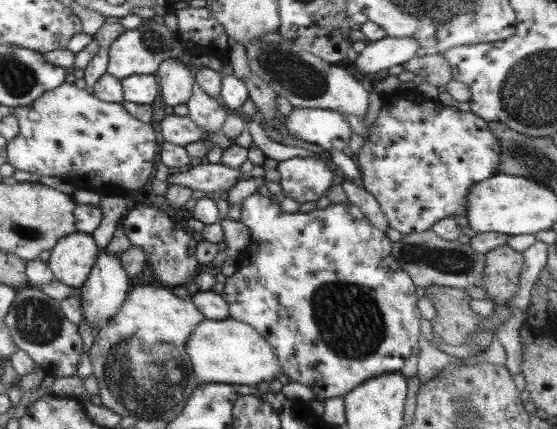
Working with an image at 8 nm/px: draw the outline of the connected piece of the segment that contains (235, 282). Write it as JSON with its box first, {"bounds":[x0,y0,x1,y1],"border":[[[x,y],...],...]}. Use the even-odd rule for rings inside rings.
{"bounds":[221,193,418,400],"border":[[[254,193],[242,200],[240,205],[239,222],[246,226],[250,232],[250,242],[244,251],[235,257],[238,263],[235,274],[226,277],[223,283],[221,298],[228,308],[228,316],[238,322],[256,330],[266,341],[269,342],[270,349],[276,353],[282,375],[286,375],[289,381],[296,381],[300,385],[306,385],[312,389],[315,399],[325,400],[332,397],[343,397],[357,385],[364,383],[371,377],[382,373],[398,372],[404,365],[404,361],[410,357],[412,345],[418,339],[418,309],[416,309],[416,295],[414,295],[414,284],[407,273],[404,273],[392,257],[393,244],[385,236],[385,231],[370,225],[365,219],[365,215],[358,208],[349,203],[330,204],[325,209],[315,208],[309,213],[283,213],[279,202],[262,197],[259,193]]]}

